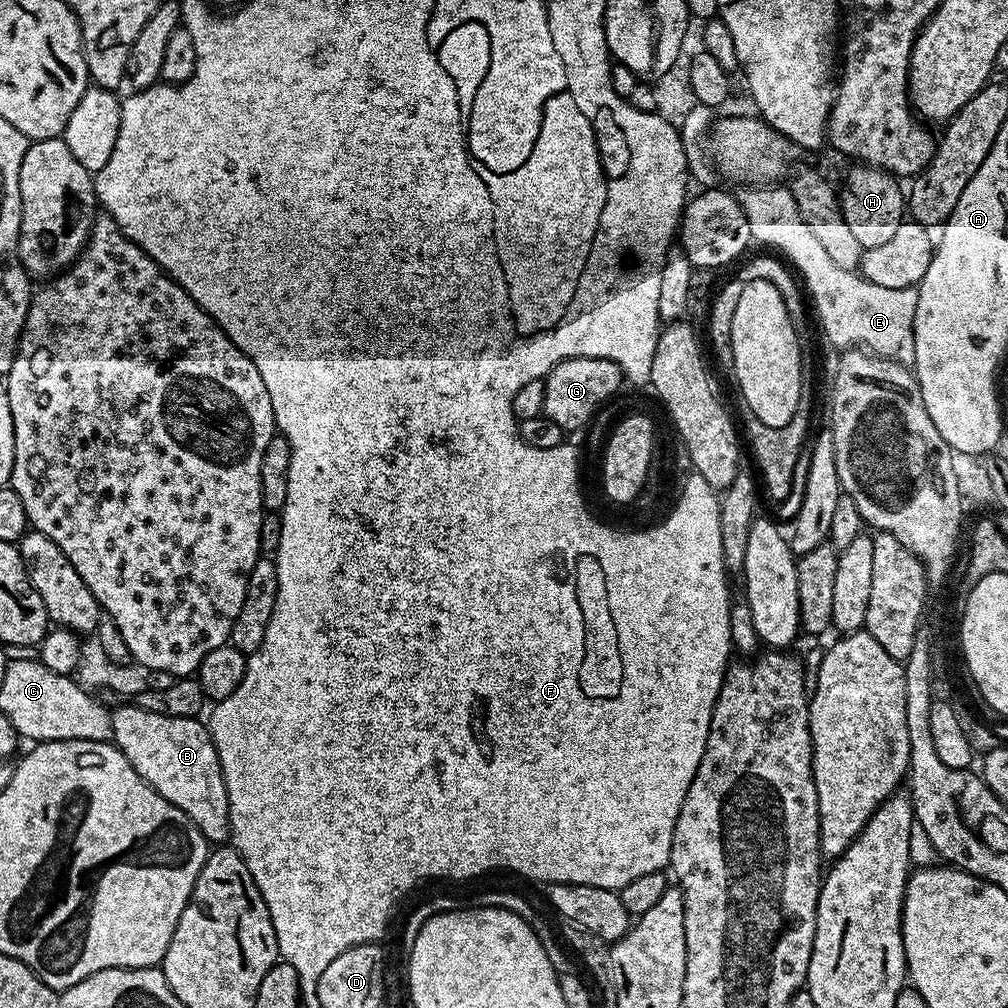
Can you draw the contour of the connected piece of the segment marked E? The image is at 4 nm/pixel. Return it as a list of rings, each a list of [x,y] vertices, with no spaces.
[[[744,186],[739,189],[738,199],[746,214],[746,222],[750,222],[752,240],[777,248],[772,250],[795,269],[810,297],[811,307],[814,312],[816,307],[820,315],[825,338],[837,350],[863,349],[873,356],[881,356],[907,366],[915,365],[914,314],[918,310],[916,288],[890,290],[887,286],[874,286],[874,282],[863,279],[859,271],[842,270],[842,266],[835,264],[830,254],[826,254],[818,238],[814,238],[810,226],[802,222],[794,194],[787,186]]]

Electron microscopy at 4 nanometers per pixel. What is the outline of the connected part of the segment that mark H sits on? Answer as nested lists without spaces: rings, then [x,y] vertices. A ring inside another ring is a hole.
[[[856,162],[844,176],[844,185],[839,185],[840,208],[844,212],[851,232],[864,248],[882,246],[898,231],[898,226],[906,219],[906,196],[898,185],[897,177],[882,168]]]

